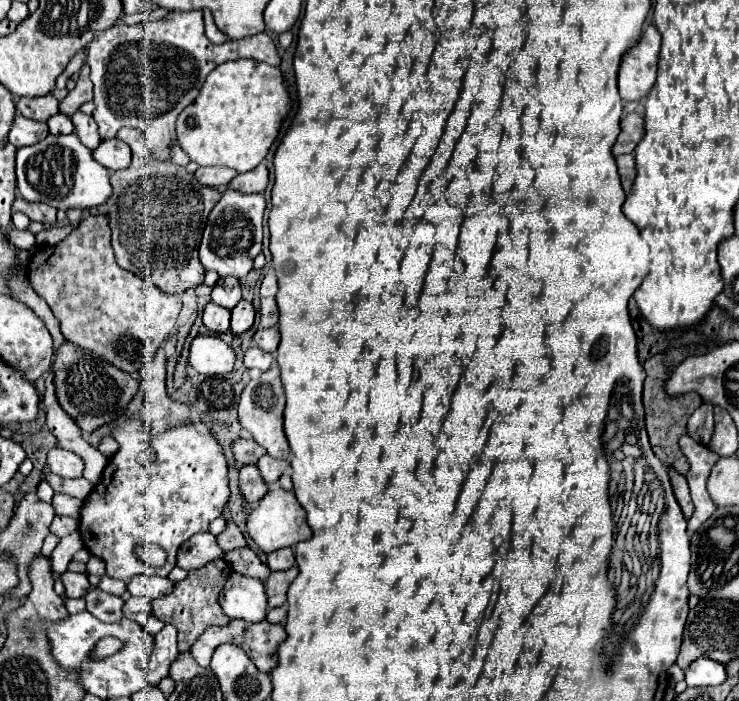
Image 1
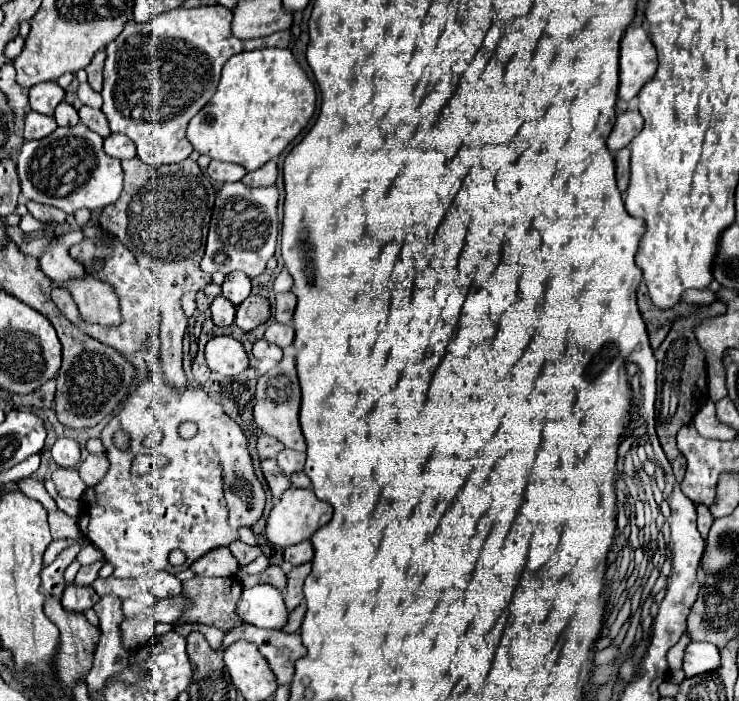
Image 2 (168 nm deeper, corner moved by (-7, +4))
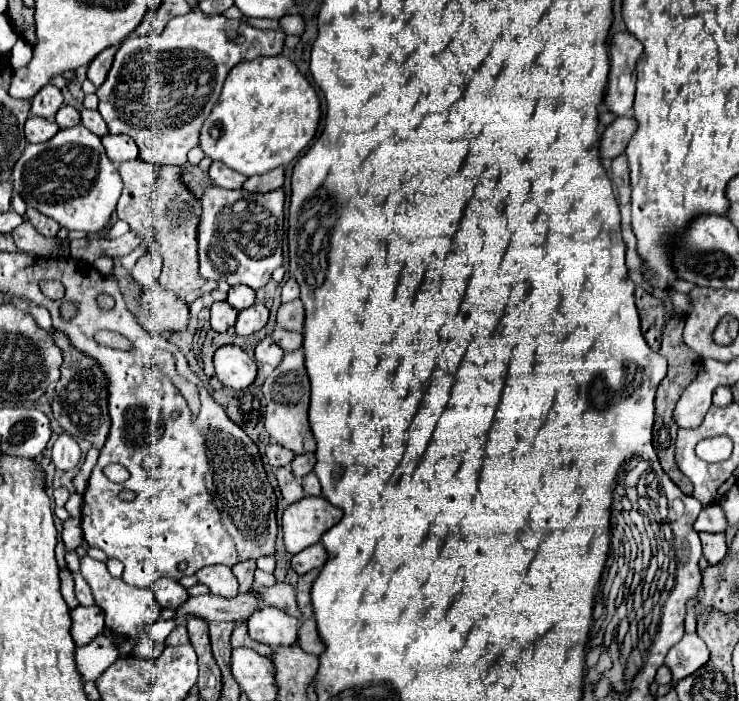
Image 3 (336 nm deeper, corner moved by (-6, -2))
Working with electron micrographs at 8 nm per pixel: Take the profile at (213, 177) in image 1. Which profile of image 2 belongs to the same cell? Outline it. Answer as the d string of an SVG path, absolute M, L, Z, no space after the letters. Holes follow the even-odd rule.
M211 160L209 168L207 168L207 174L213 180L219 180L219 182L237 182L237 180L241 180L247 174L247 170L243 166L239 166L239 164Z

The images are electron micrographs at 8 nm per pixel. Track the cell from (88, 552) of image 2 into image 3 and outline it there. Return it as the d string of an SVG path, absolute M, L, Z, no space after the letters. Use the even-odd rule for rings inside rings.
M84 556L84 558L80 558L80 572L92 588L94 602L98 604L101 610L104 610L105 625L112 628L116 634L120 634L124 638L130 638L130 636L136 634L136 630L142 624L152 624L160 618L162 608L154 600L152 590L130 586L130 584L122 582L122 578L112 578L108 574L104 562L98 562L98 560L92 560L90 556Z

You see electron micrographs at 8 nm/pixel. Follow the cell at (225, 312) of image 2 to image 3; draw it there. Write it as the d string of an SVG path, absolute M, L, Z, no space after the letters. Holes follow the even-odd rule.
M214 302L210 308L210 324L216 332L226 332L236 322L236 310L228 302Z

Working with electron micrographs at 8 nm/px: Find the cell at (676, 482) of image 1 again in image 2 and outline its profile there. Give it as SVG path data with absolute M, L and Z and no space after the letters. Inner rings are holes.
M697 504L697 514L699 514L699 518L697 518L699 532L701 532L703 540L707 540L709 528L711 528L711 524L713 524L713 516L709 514L709 508L707 508L707 506L703 506L703 504Z

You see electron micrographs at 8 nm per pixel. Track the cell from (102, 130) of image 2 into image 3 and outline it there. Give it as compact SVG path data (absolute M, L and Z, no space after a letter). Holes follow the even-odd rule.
M82 110L80 116L82 116L82 124L84 124L90 132L94 132L96 136L102 138L102 136L108 134L108 126L106 126L106 122L102 120L102 116L100 116L98 110Z

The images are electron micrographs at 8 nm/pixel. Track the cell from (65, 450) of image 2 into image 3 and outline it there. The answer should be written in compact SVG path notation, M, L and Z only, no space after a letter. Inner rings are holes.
M60 434L52 448L52 462L60 470L72 470L80 462L80 448L76 440L68 434Z

